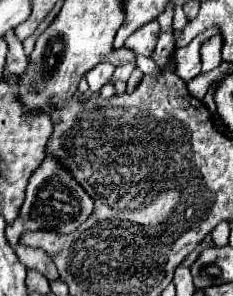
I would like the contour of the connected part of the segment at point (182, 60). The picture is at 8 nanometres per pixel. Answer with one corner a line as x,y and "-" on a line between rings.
205,30
193,38
187,46
178,48
175,52
176,73
189,82
201,72
201,60
199,60
199,48
211,36
217,35
217,30

